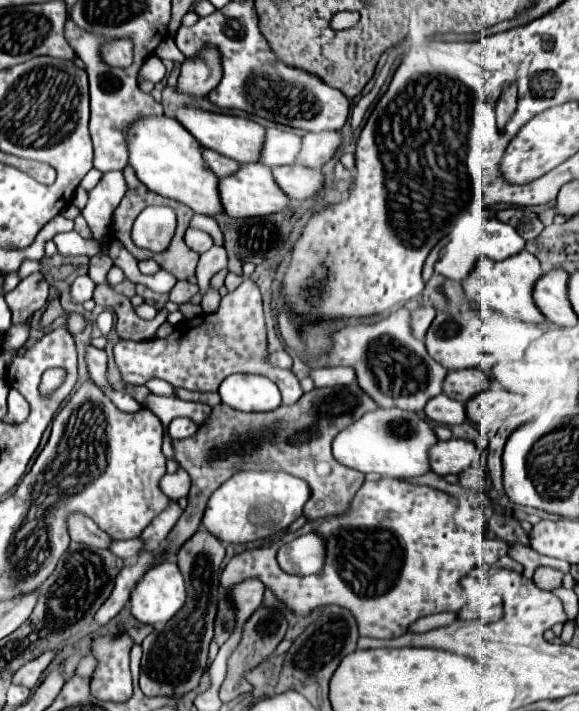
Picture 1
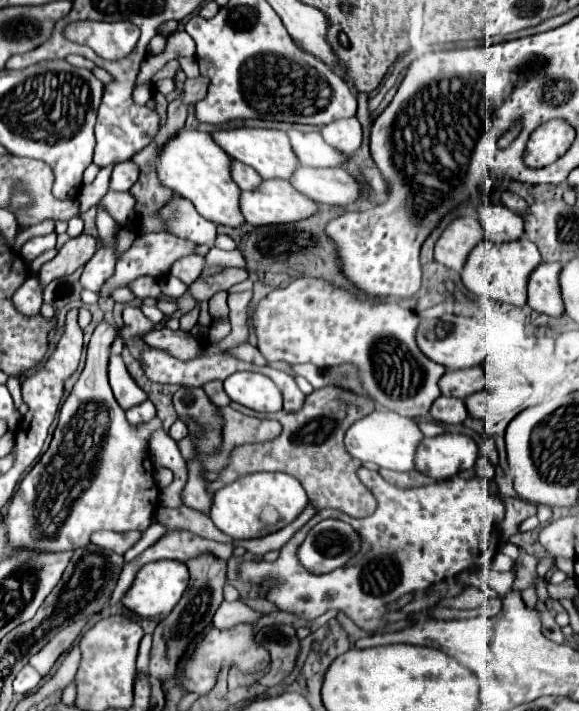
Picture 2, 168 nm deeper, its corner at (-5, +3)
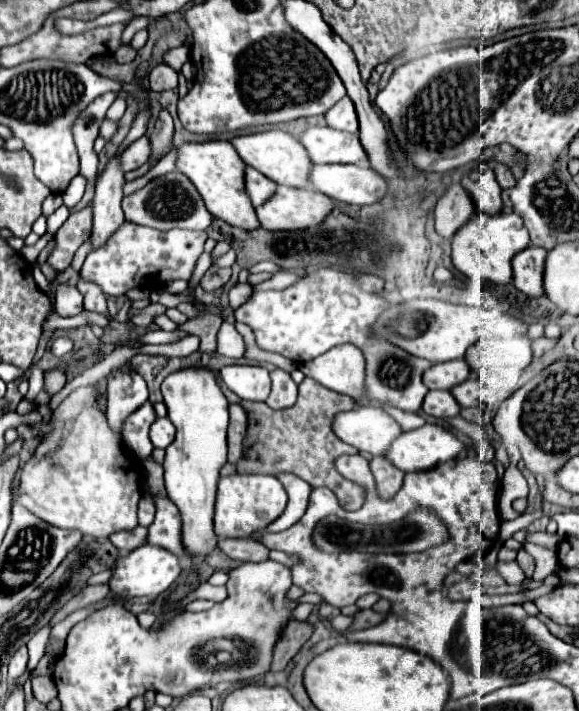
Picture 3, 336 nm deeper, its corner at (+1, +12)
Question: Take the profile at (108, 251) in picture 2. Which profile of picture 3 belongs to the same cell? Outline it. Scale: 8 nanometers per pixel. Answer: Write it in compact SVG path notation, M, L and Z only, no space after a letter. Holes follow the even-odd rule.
M120 152L108 162L106 170L98 176L96 196L92 200L92 250L98 250L106 244L106 240L118 230L118 224L124 224L122 212L122 184L124 172L118 168Z

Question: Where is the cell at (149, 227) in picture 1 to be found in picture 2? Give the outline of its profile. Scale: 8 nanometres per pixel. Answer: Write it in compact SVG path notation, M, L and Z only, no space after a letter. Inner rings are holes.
M146 233L146 235L138 235L134 239L132 247L118 257L114 275L110 279L106 279L106 283L100 287L98 295L100 297L110 297L114 289L128 287L134 279L144 277L144 275L154 277L154 279L162 279L162 277L166 277L170 273L170 267L174 265L174 261L192 255L194 249L196 249L196 245L192 241L184 241L184 239L178 239L178 237L168 235L168 233Z

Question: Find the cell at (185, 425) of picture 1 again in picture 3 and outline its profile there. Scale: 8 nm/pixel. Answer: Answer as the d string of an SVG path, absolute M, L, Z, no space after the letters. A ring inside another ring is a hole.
M158 418L150 428L150 440L156 448L170 446L174 440L174 434L176 434L176 428L170 422L170 418Z

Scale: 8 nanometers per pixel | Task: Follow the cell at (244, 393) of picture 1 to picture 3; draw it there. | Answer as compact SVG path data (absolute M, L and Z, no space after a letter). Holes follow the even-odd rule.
M224 366L220 376L242 400L264 402L270 394L270 376L262 366Z

